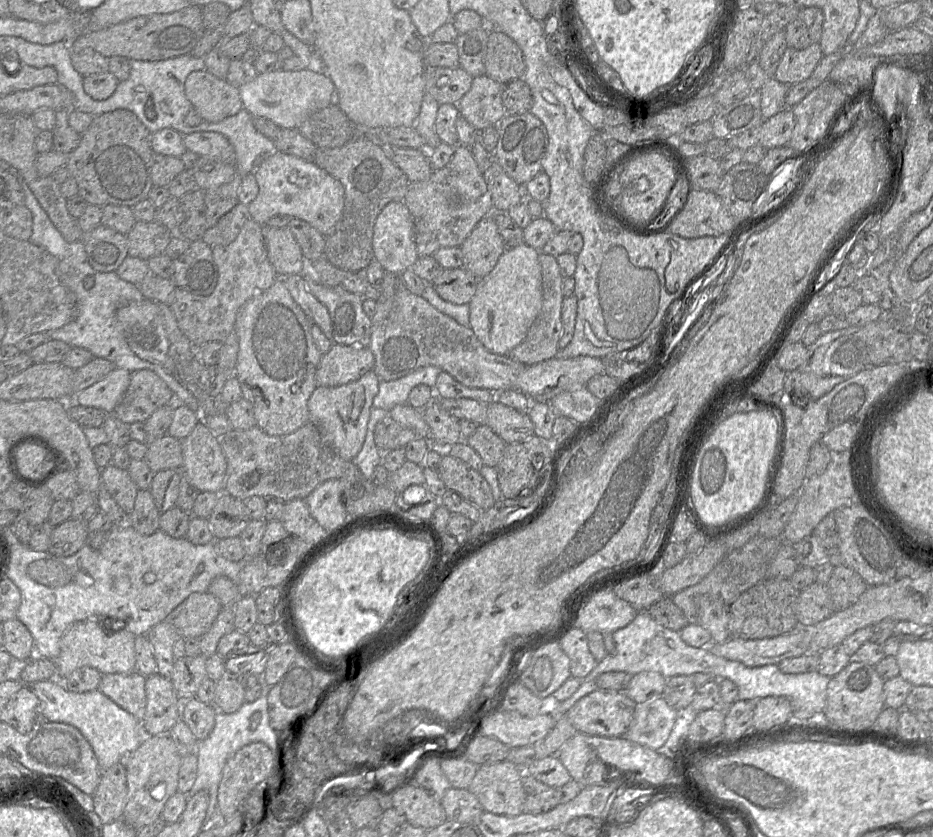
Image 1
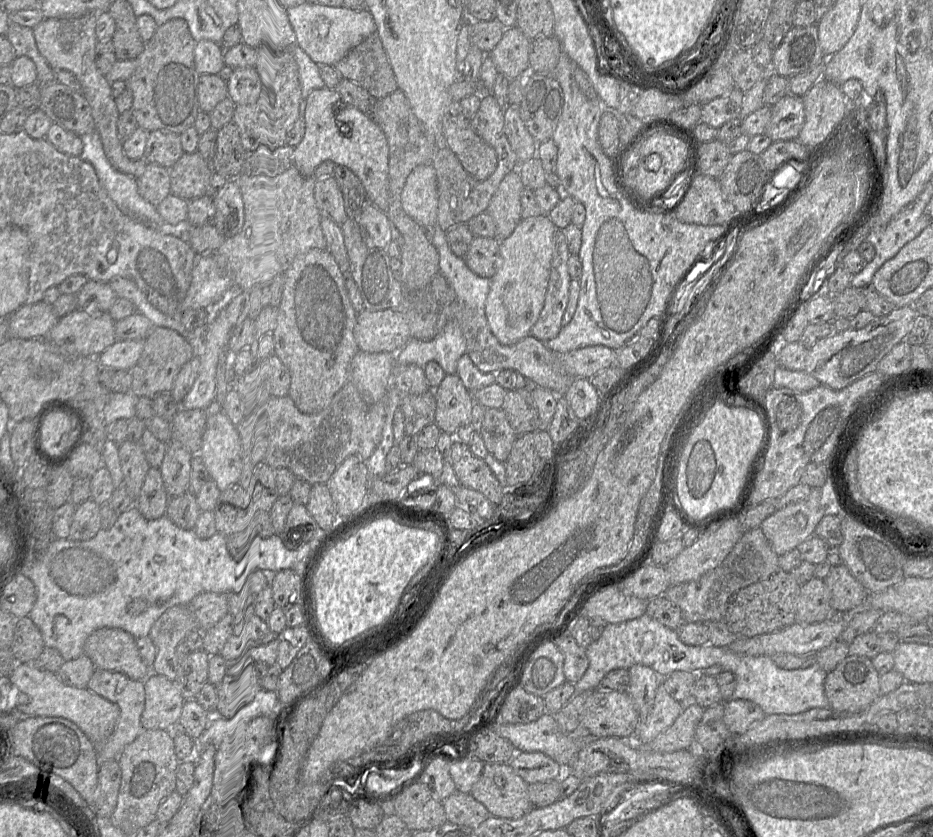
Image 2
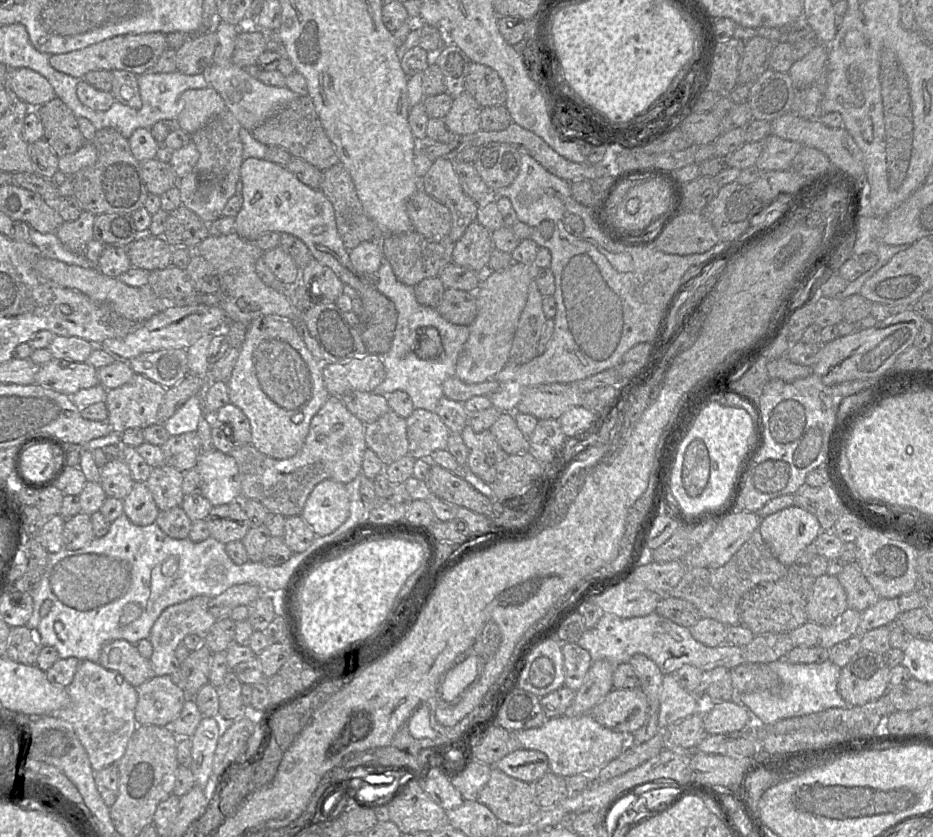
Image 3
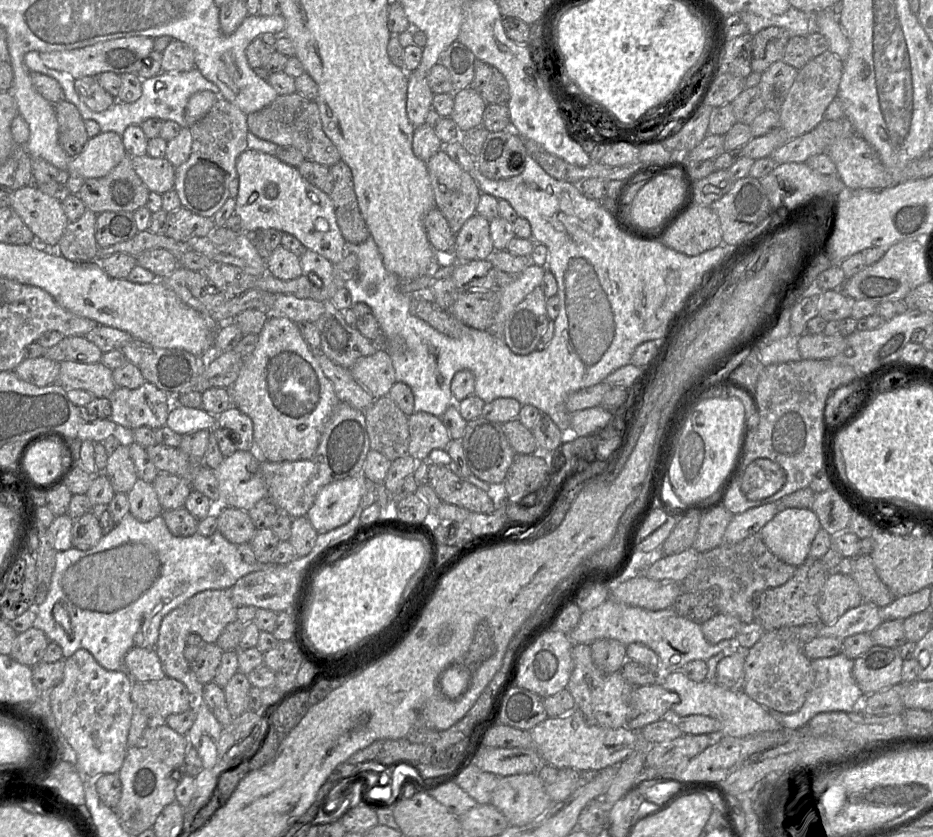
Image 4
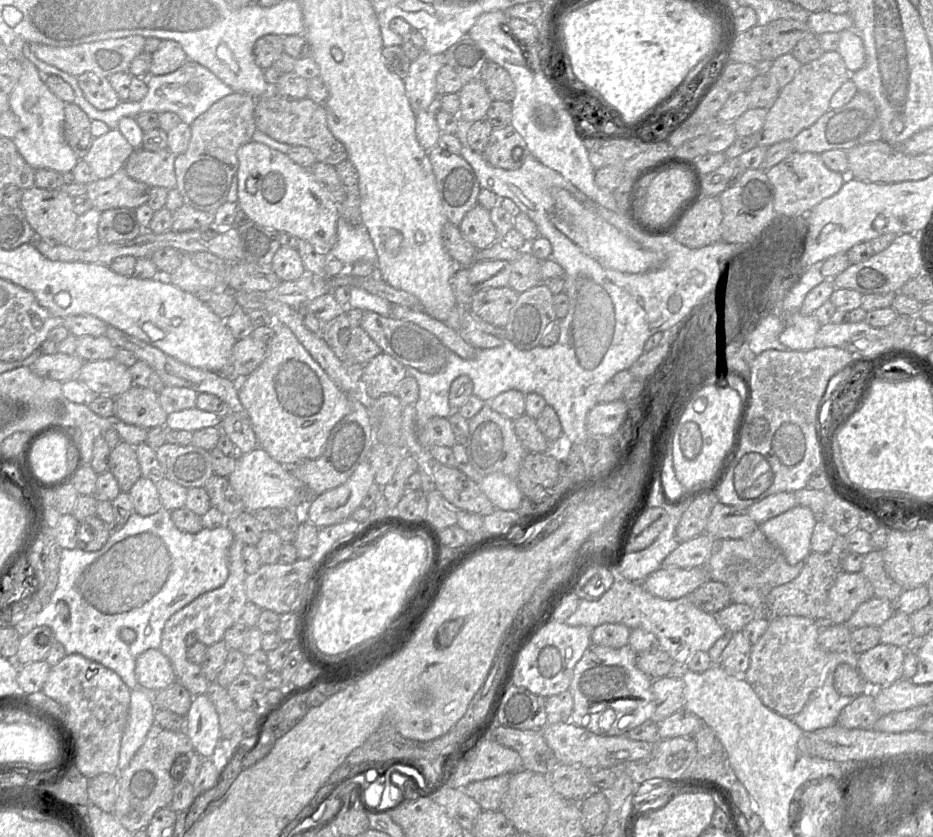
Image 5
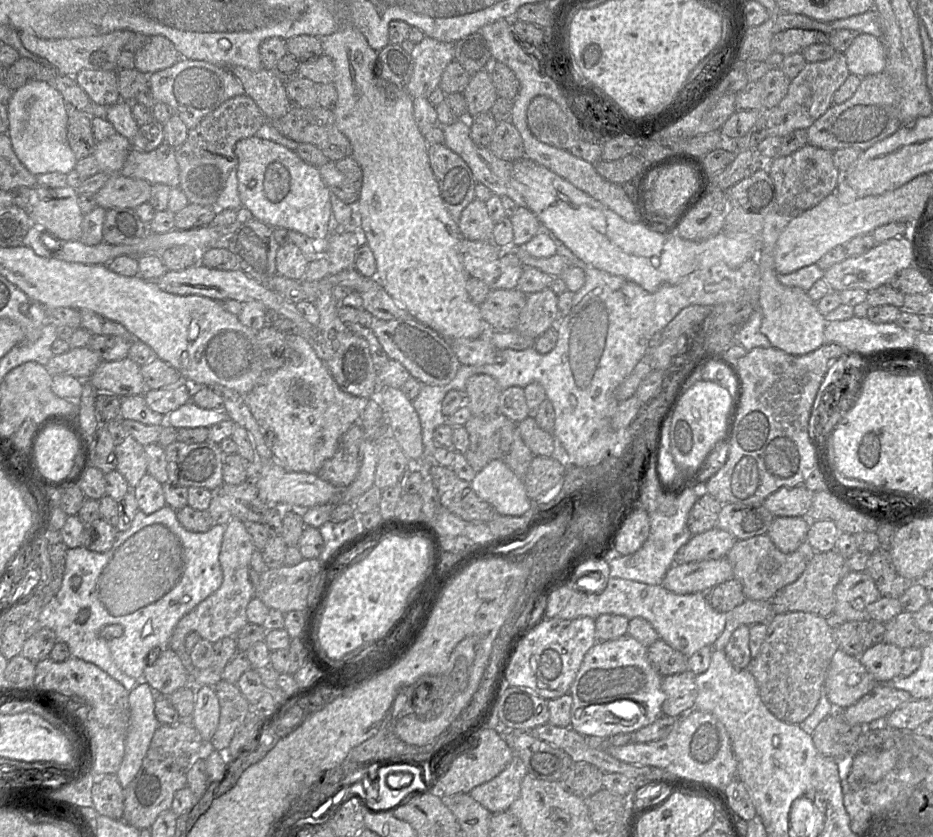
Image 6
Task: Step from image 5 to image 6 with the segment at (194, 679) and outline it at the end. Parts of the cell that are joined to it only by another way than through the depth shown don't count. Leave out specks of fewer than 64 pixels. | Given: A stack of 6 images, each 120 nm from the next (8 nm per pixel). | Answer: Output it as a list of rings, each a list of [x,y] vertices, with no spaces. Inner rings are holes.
[[[232,518],[226,525],[221,551],[220,564],[222,568],[222,584],[217,591],[199,603],[192,611],[180,619],[170,638],[171,648],[182,660],[182,663],[190,676],[190,684],[197,686],[215,686],[222,679],[223,669],[210,666],[205,669],[196,668],[190,659],[189,652],[185,647],[185,638],[191,633],[197,633],[201,639],[211,643],[235,636],[247,625],[247,607],[255,597],[255,588],[249,576],[249,564],[256,547],[247,531],[246,523],[237,518]]]

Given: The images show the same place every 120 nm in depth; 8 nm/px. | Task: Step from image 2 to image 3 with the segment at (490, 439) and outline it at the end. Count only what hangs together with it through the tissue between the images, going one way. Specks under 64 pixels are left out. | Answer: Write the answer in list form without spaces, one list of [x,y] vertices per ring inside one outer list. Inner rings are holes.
[[[502,412],[489,430],[507,455],[525,453],[530,450],[529,438],[518,428],[514,413]]]

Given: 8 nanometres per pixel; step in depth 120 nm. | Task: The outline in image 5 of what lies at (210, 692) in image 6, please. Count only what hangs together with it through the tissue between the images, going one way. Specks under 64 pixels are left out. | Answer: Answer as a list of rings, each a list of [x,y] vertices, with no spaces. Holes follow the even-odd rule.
[[[207,694],[194,696],[185,719],[185,732],[194,751],[203,759],[221,758],[219,756],[221,740],[219,717]]]

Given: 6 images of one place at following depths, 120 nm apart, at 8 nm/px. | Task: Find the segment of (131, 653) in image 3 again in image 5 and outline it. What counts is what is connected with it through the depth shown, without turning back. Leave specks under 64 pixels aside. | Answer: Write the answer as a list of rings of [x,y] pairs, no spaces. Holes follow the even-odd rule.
[[[148,649],[135,659],[135,676],[147,691],[159,691],[176,682],[172,665],[160,649]]]

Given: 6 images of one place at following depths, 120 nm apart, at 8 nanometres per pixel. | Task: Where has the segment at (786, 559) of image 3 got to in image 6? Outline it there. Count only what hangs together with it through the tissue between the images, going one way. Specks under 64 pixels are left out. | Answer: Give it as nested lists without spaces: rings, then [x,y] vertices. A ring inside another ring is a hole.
[[[800,516],[775,517],[767,534],[784,553],[794,552],[807,539],[811,520]]]

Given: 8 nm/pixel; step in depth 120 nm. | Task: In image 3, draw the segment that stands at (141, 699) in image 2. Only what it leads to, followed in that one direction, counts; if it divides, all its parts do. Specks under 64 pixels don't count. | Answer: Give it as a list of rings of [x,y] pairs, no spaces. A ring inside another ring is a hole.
[[[80,660],[73,681],[66,689],[70,696],[70,705],[49,715],[55,715],[72,726],[94,771],[110,765],[117,766],[138,727],[135,720],[138,700],[136,688],[120,673],[108,670],[98,662]]]

